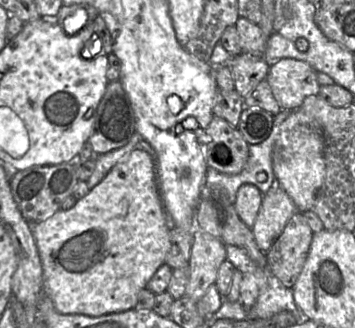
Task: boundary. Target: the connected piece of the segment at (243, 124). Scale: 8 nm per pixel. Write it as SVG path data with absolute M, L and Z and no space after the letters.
M260 107L245 108L241 115L238 129L248 144L264 142L271 134L274 116Z

